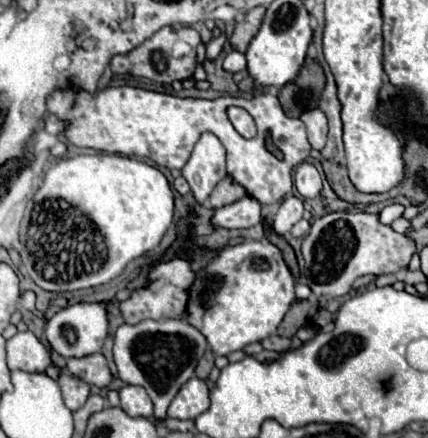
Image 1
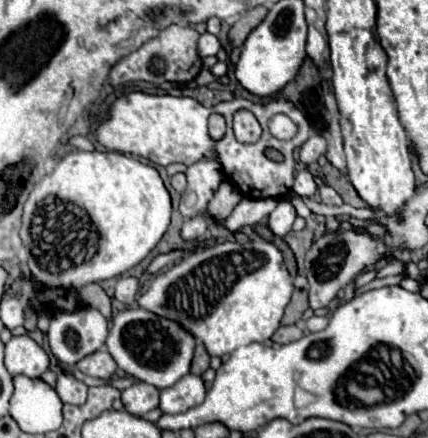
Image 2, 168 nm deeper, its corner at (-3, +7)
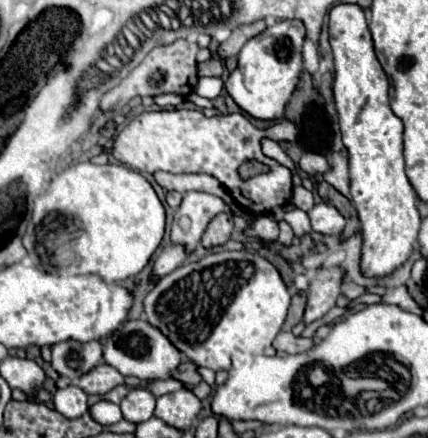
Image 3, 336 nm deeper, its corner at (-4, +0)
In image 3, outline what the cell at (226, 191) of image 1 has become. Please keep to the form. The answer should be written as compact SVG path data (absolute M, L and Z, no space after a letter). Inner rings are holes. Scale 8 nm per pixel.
M220 213L210 221L210 225L202 237L202 245L206 249L224 245L230 239L230 233L232 233L232 213Z

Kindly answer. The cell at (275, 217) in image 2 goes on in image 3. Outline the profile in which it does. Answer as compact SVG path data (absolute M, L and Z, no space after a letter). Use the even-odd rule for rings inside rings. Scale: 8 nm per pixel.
M262 215L262 217L256 217L252 221L248 221L248 227L244 231L248 237L258 237L258 239L266 239L266 241L276 241L278 237L278 223L268 217L268 215Z

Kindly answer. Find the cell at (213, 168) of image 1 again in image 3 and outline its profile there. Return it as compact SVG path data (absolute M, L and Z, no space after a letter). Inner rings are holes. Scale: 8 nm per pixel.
M198 191L184 193L184 199L172 221L172 243L182 245L186 255L192 255L212 217L222 211L228 211L228 205L220 197Z

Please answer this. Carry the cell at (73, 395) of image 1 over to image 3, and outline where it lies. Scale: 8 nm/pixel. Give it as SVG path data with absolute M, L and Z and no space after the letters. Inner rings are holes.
M68 385L68 387L58 389L58 391L54 393L54 407L56 407L56 411L62 413L64 417L76 419L76 417L82 417L82 415L88 411L86 399L88 399L88 395L86 395L80 387Z

